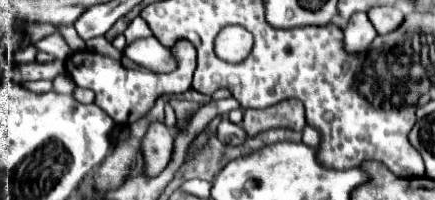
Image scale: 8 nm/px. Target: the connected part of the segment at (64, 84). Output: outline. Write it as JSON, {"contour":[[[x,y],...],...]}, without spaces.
{"contour":[[[61,73],[61,75],[57,75],[57,77],[53,79],[53,87],[55,87],[57,93],[67,93],[67,95],[71,95],[71,93],[73,93],[73,87],[77,87],[77,85],[73,83],[73,79],[69,79],[69,73]]]}

